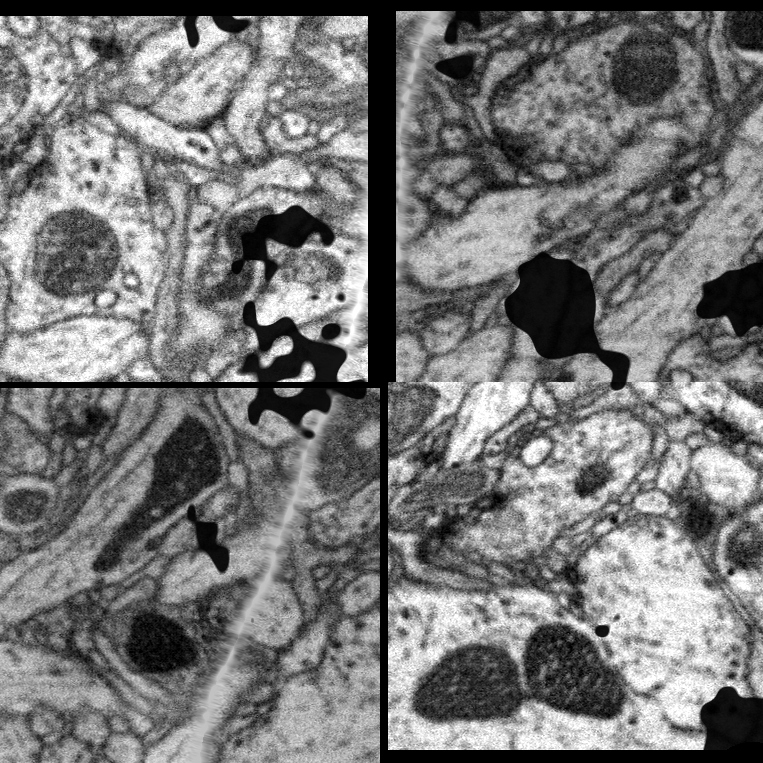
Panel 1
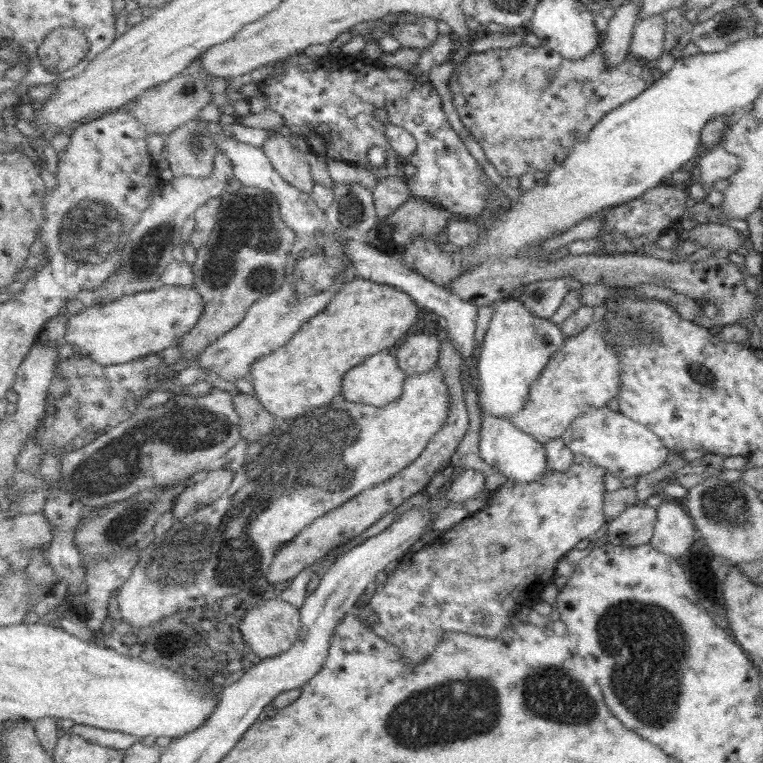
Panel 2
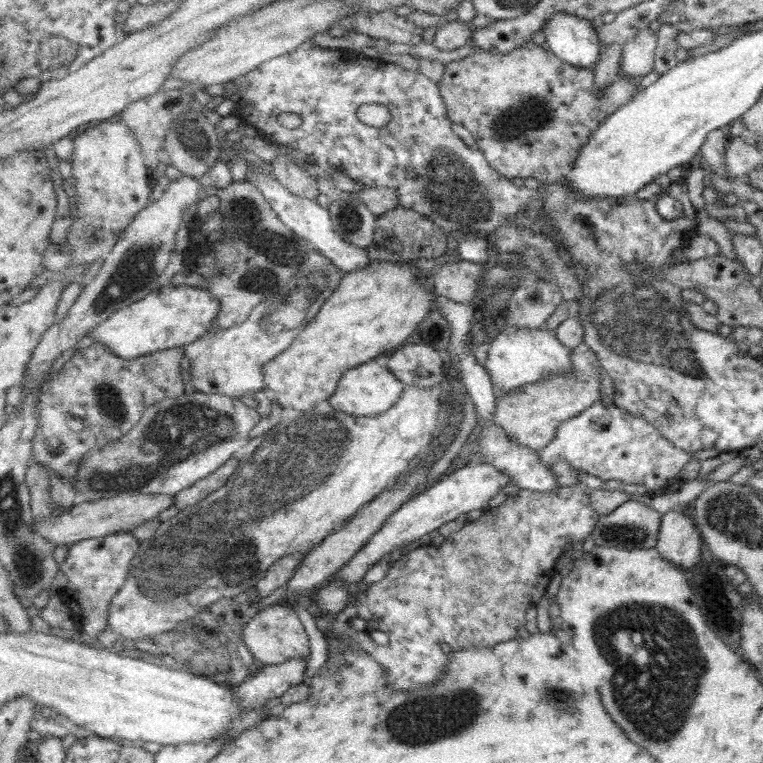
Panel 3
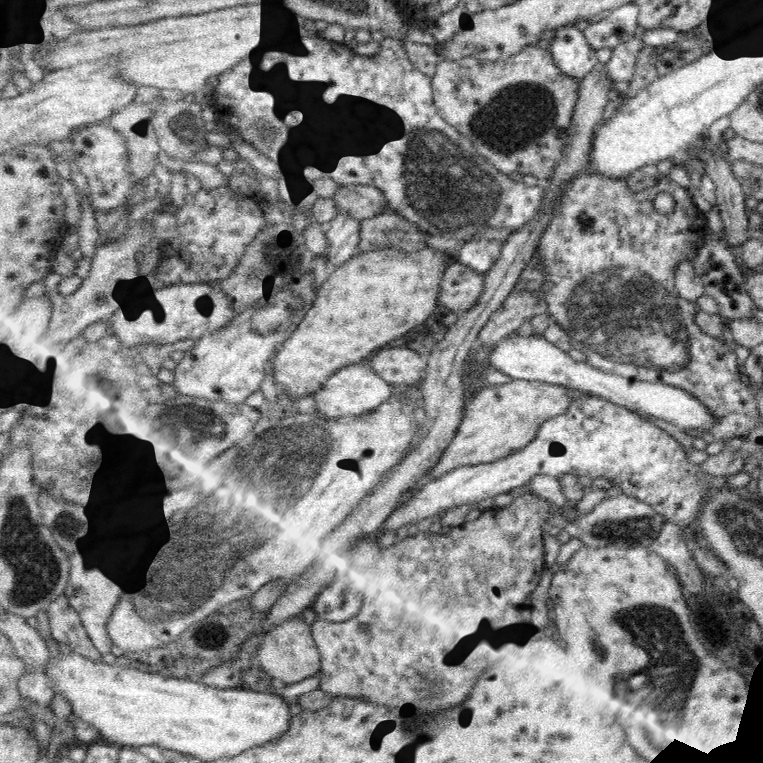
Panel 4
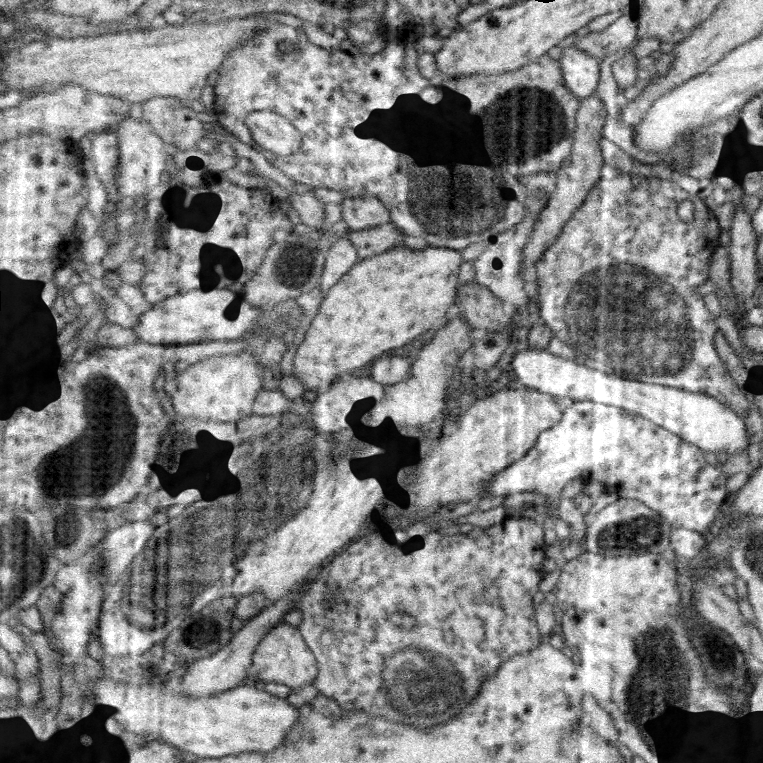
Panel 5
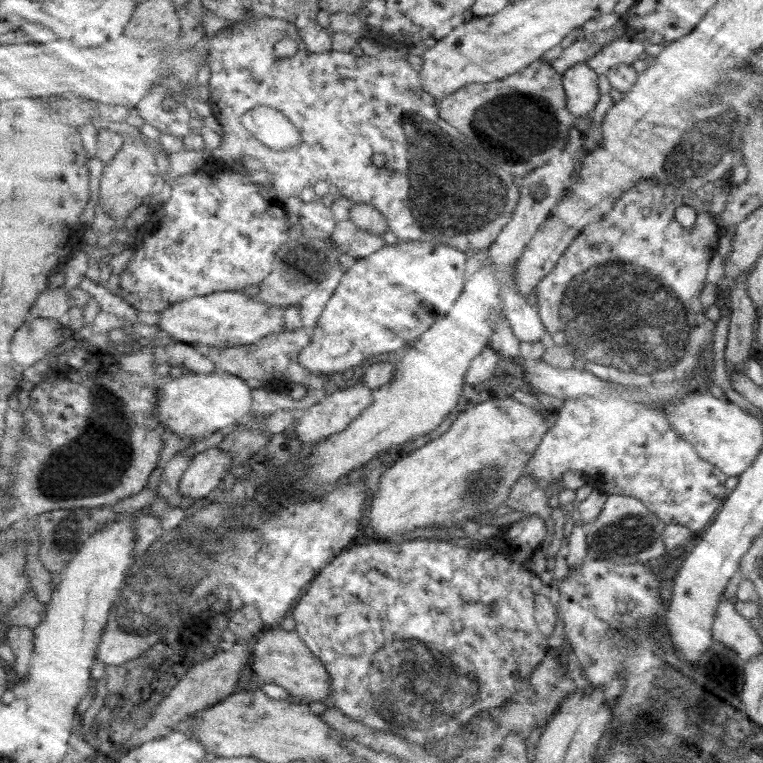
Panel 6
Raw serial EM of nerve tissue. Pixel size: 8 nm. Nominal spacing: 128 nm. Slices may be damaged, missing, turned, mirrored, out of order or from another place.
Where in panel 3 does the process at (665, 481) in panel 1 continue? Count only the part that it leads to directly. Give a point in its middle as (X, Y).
(679, 540)

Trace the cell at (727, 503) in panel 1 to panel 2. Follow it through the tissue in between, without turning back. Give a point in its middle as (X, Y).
(734, 522)

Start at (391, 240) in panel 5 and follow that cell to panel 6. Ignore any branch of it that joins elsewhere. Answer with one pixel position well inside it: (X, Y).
(350, 239)

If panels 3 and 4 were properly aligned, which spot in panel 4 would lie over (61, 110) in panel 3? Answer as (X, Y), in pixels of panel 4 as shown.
(54, 106)

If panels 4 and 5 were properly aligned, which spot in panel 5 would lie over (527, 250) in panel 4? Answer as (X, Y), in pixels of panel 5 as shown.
(534, 254)

